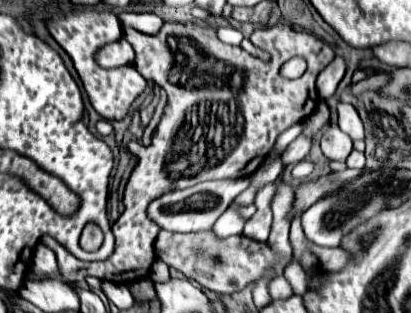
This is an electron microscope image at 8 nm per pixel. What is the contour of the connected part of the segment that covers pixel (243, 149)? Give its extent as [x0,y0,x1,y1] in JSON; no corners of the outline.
[40,22,336,284]

